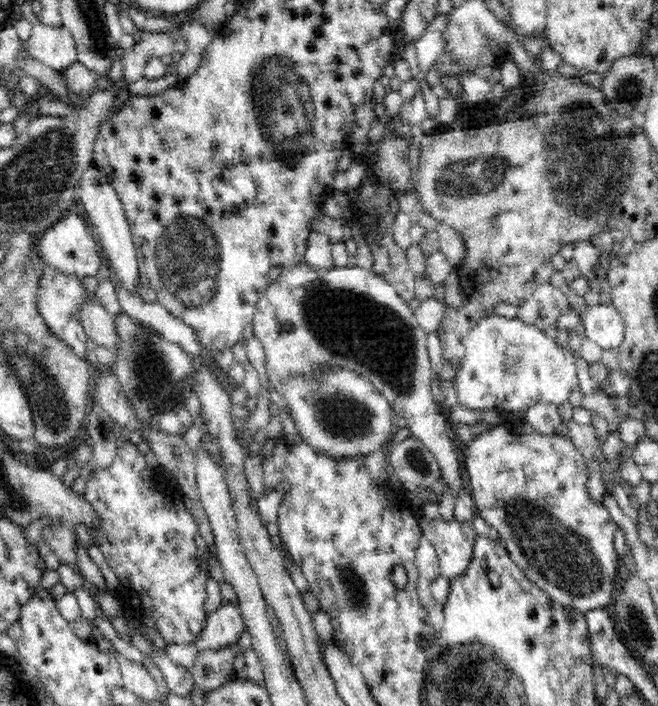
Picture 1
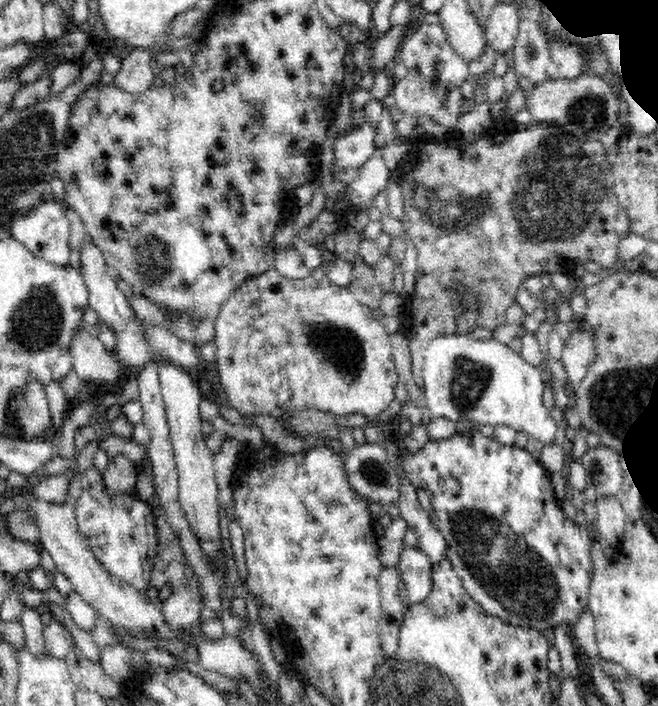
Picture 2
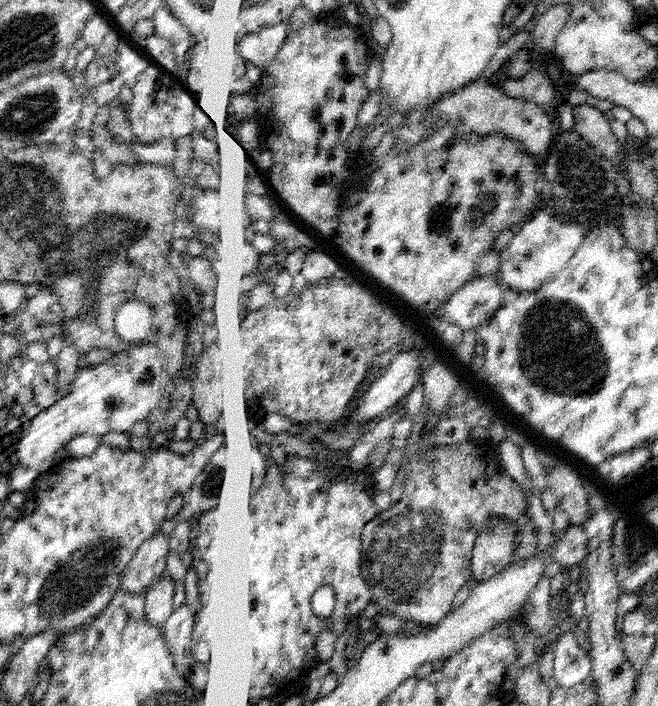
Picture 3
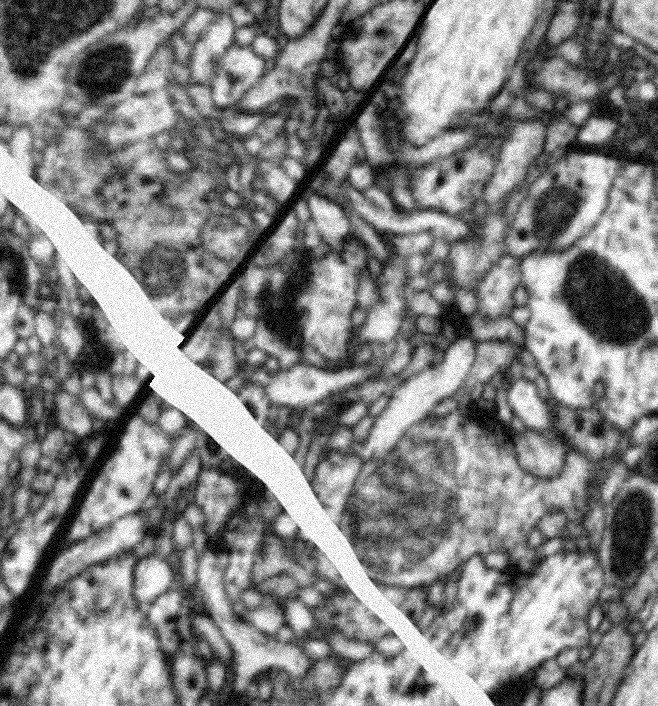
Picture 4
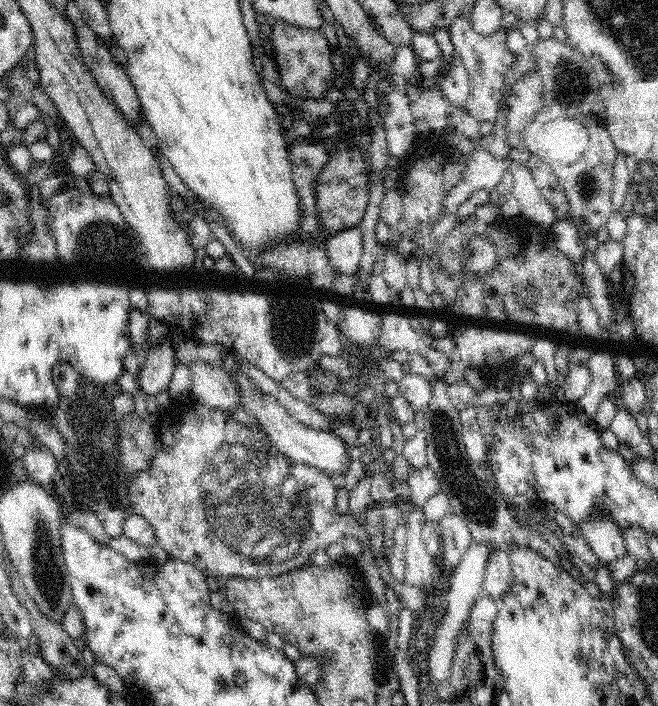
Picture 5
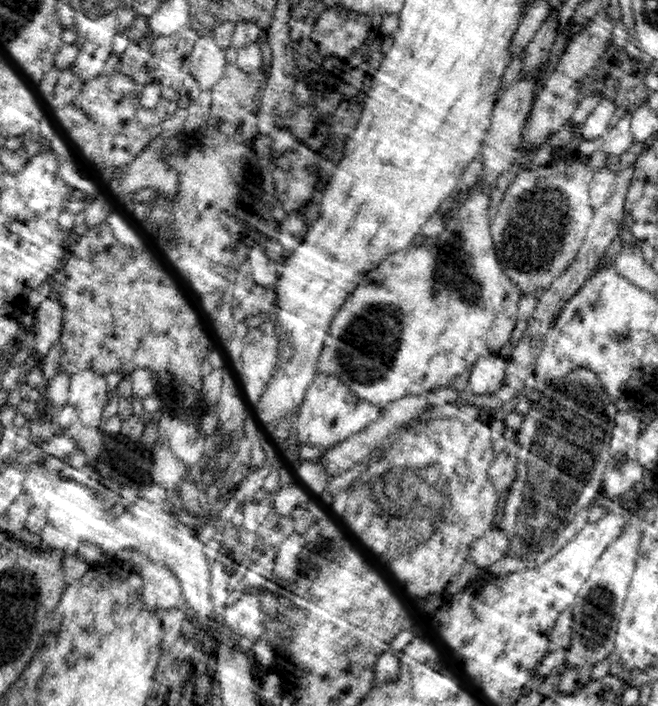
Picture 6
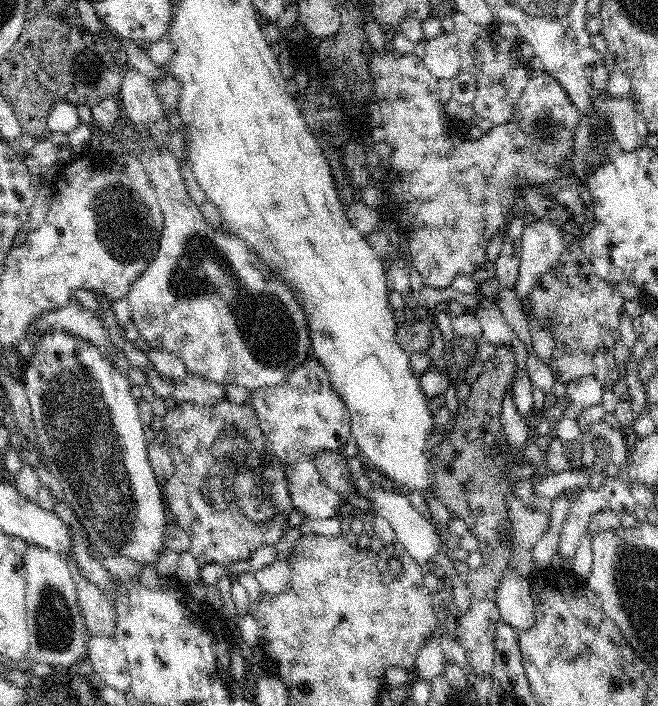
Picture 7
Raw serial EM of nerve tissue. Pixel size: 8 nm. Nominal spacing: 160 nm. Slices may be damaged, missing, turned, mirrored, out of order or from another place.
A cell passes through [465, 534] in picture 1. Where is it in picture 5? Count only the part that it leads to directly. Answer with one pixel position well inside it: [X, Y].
[497, 576]

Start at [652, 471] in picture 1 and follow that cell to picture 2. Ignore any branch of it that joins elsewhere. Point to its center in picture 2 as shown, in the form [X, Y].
[603, 465]

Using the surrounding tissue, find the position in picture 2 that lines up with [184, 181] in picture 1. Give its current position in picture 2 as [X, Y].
[154, 186]

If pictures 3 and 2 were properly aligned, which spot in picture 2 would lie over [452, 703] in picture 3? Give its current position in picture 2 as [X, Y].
[164, 692]

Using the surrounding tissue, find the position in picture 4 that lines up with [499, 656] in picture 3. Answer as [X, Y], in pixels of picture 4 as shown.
[495, 631]

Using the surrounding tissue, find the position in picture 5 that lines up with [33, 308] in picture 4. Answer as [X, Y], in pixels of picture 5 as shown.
[623, 313]

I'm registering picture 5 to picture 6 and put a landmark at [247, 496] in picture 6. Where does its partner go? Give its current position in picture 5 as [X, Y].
[423, 484]

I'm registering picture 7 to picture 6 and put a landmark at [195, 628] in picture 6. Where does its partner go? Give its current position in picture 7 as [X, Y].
[472, 636]

